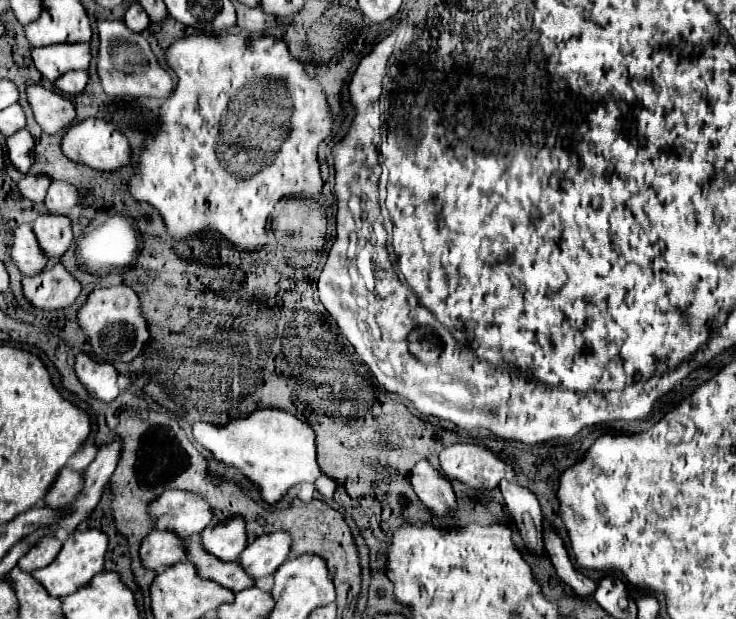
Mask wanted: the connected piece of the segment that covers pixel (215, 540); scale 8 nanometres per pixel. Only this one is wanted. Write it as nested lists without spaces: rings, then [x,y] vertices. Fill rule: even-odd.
[[[242,516],[216,520],[202,530],[202,546],[220,560],[236,560],[248,544],[248,532]]]

